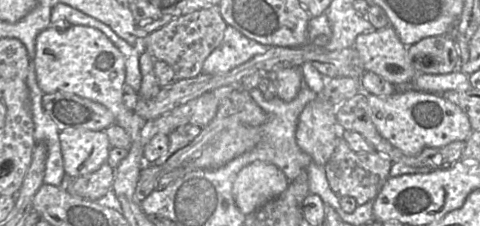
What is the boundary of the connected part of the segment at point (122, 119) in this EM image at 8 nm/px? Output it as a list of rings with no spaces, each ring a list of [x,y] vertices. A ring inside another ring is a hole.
[[[72,25],[67,30],[58,30],[50,26],[41,31],[36,38],[34,62],[37,83],[44,94],[69,93],[100,103],[111,111],[116,123],[129,135],[131,143],[139,139],[145,121],[134,111],[127,109],[123,102],[123,87],[126,84],[124,57],[104,33],[82,25]]]

